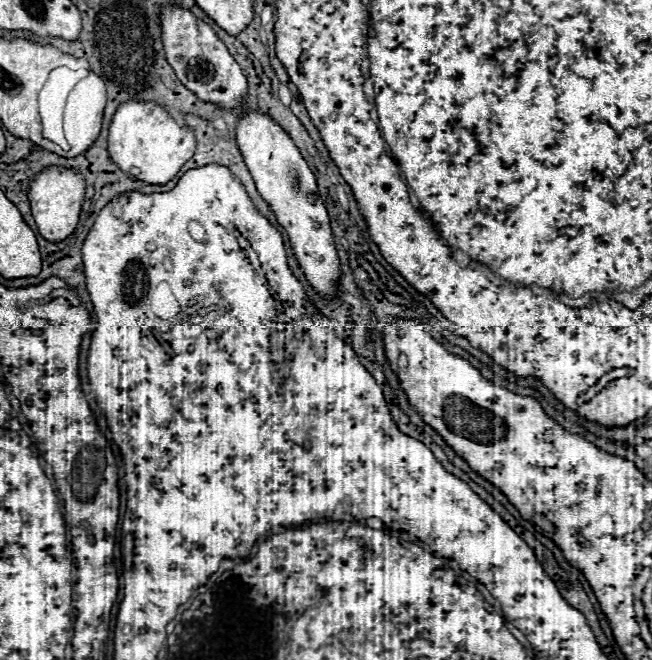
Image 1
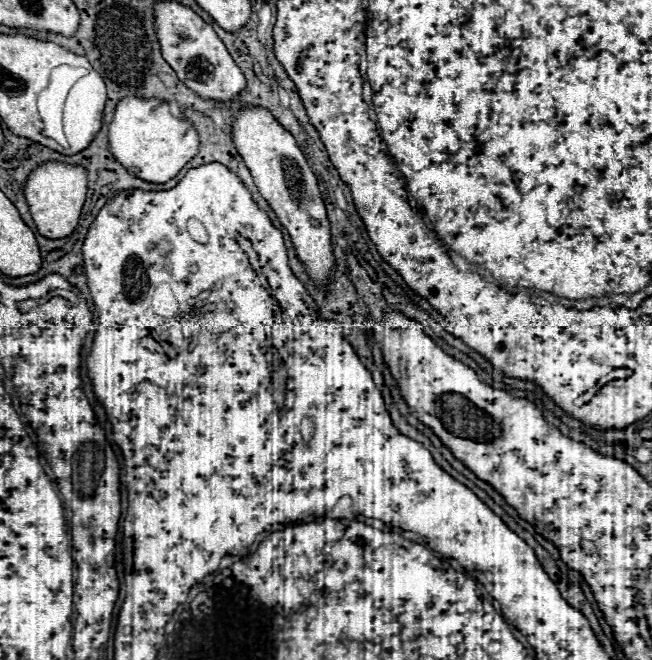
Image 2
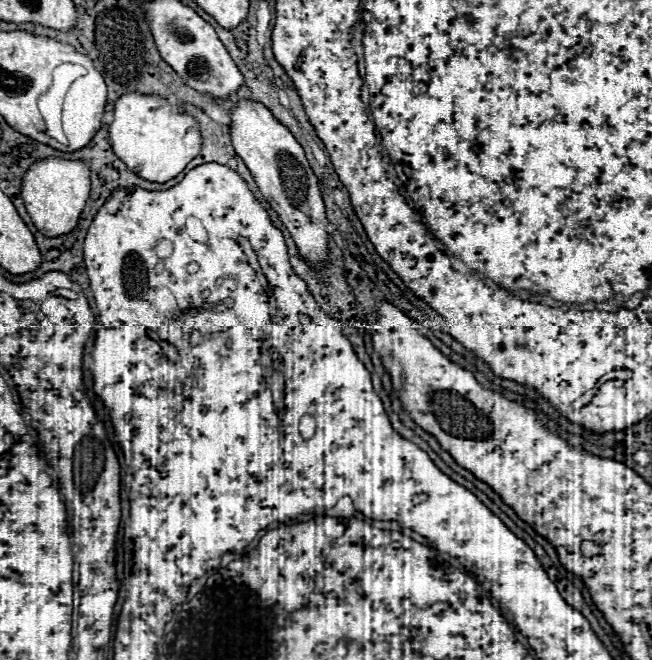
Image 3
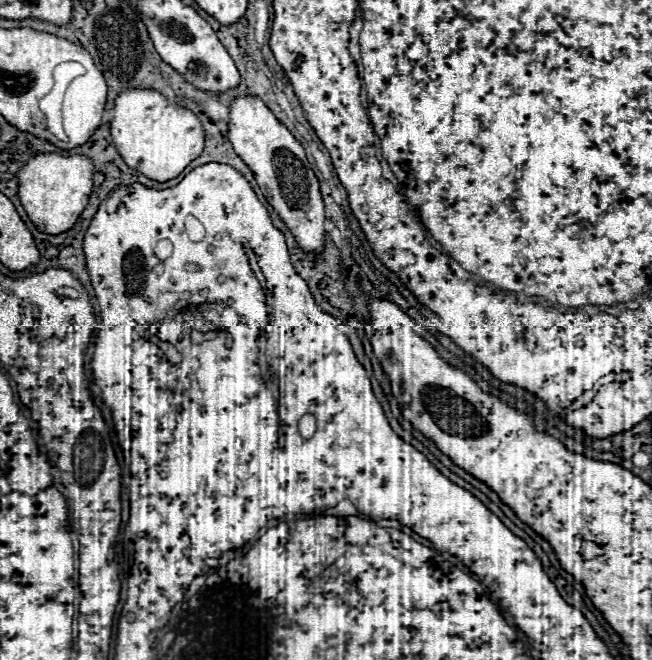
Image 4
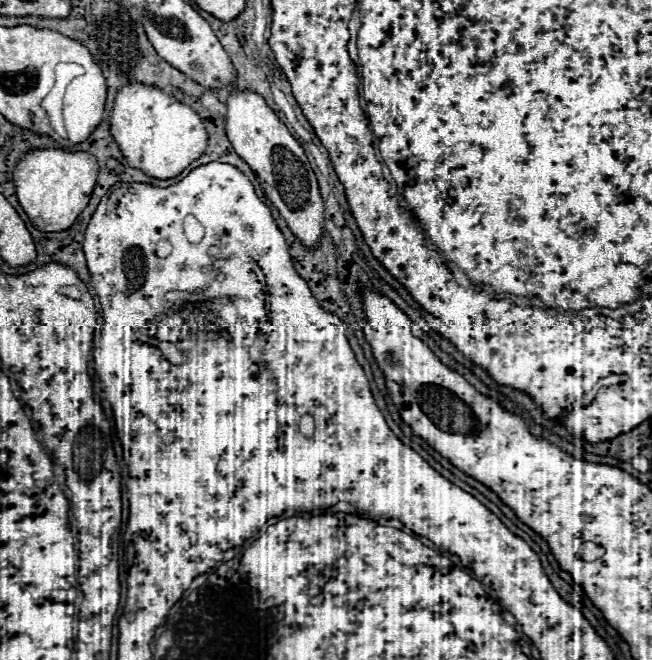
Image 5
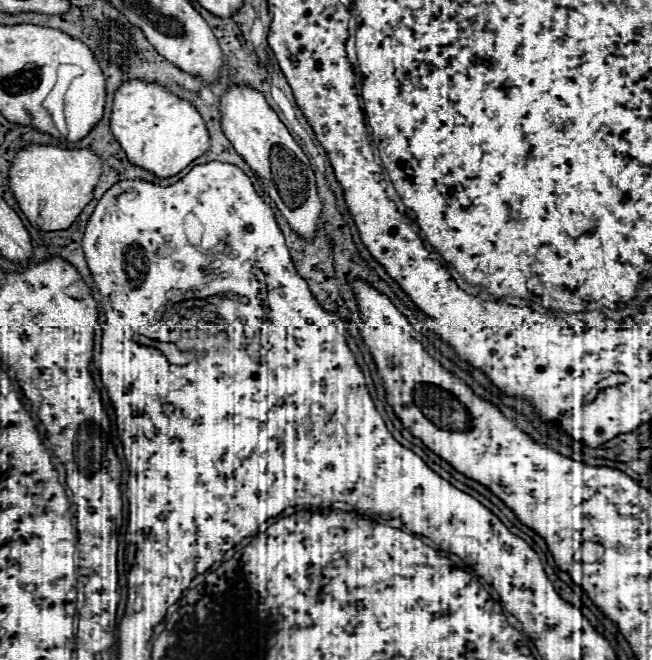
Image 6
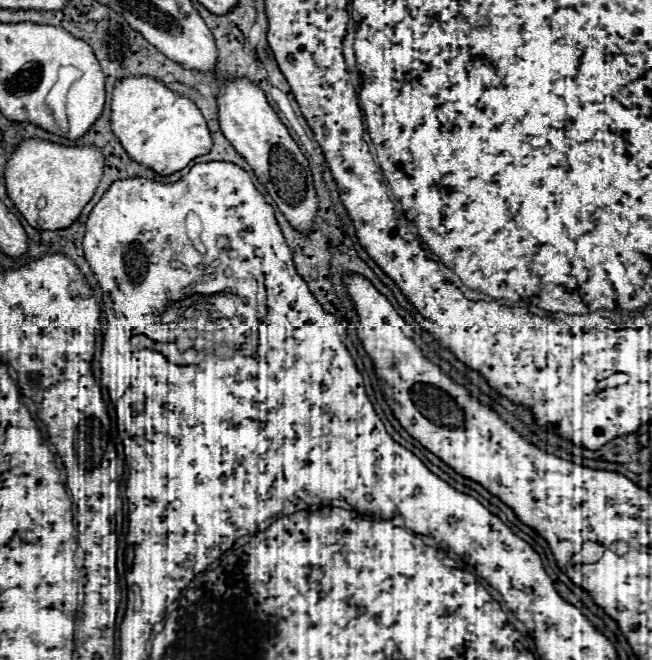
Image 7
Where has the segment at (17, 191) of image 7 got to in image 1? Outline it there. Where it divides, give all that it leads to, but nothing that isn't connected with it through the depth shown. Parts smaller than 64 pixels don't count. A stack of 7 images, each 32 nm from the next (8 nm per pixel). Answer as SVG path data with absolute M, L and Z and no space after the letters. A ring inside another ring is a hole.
M56 166L46 168L32 180L28 198L30 198L30 206L32 206L32 216L38 224L40 234L50 242L62 242L64 238L68 238L74 232L74 228L78 224L80 208L84 202L84 178L66 168L56 168Z

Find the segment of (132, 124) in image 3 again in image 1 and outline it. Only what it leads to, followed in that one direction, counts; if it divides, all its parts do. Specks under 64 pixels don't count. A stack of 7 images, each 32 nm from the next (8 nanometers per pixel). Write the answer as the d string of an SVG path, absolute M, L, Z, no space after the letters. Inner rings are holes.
M124 102L110 124L108 154L112 162L134 180L166 184L194 156L196 138L188 126L180 126L164 106L156 102Z

